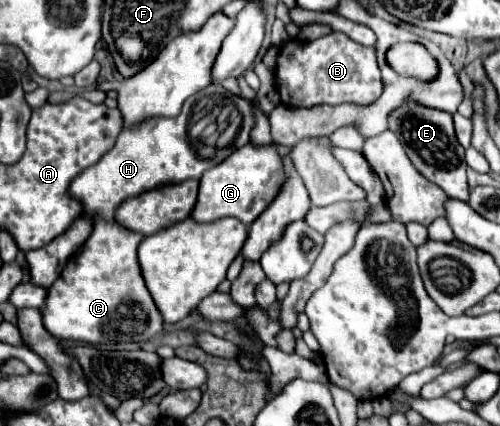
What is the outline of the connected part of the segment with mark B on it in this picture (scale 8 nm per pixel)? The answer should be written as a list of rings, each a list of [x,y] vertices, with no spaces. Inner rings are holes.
[[[329,33],[325,37],[319,37],[315,41],[287,41],[279,49],[277,57],[277,91],[281,95],[283,105],[293,105],[293,107],[313,107],[313,105],[339,105],[345,101],[351,103],[373,103],[381,93],[383,93],[383,83],[381,83],[381,73],[377,67],[375,59],[375,49],[363,47],[349,39],[345,33]]]

